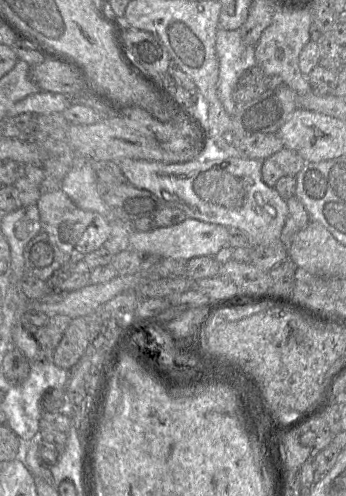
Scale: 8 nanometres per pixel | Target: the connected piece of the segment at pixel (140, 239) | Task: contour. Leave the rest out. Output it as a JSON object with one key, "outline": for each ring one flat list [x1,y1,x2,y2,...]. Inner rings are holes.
{"outline":[[193,218,169,226,158,227,150,232,133,231,129,238,129,248,156,254,162,259,173,258,188,261,195,257,214,257,223,247,228,246,229,228]]}

